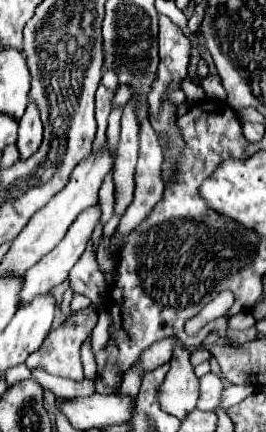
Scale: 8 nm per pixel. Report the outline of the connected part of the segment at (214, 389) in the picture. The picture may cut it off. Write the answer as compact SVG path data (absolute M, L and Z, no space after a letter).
M206 374L200 378L200 400L198 408L200 410L216 410L220 400L222 400L222 390L224 384L216 374Z

